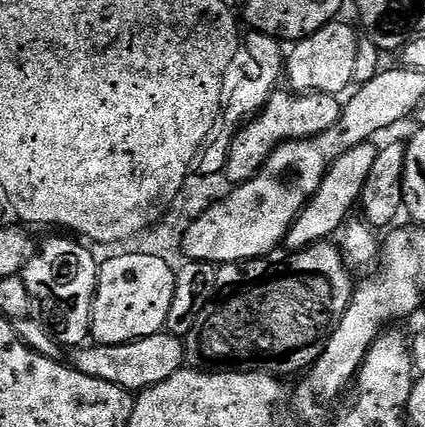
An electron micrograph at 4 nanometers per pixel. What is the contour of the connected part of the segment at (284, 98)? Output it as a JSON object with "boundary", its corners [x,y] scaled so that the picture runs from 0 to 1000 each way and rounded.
{"boundary":[[[678,206],[645,211],[612,262],[588,274],[567,307],[560,302],[551,311],[539,372],[525,400],[529,415],[548,431],[591,422],[624,391],[642,351],[666,335],[689,333],[699,323],[739,323],[784,302],[802,269],[802,253],[805,241],[781,220],[701,220]]]}

